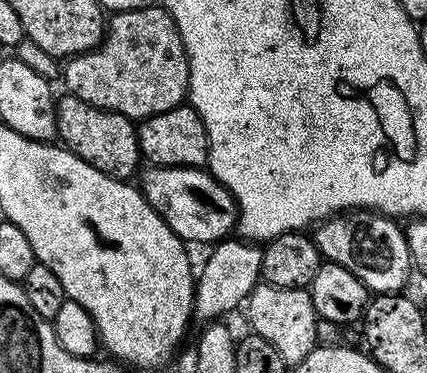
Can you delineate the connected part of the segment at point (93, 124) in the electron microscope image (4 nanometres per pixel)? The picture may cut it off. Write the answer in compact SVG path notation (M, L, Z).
M64 93L62 97L60 102L58 99L54 103L54 133L58 141L66 150L83 158L85 164L93 164L93 168L120 180L130 179L130 174L134 175L140 169L139 162L141 163L136 123L117 112L97 108L72 94Z

